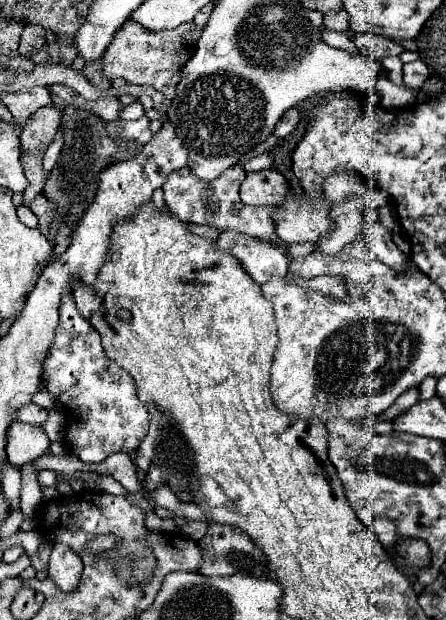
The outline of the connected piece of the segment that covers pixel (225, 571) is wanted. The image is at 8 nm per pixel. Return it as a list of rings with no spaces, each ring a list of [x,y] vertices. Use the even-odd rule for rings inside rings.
[[[212,524],[206,536],[198,542],[198,546],[204,552],[204,564],[200,568],[200,574],[206,576],[230,576],[230,574],[246,574],[246,576],[268,576],[268,558],[256,548],[256,544],[250,540],[246,532],[240,532],[240,528],[232,528],[226,524]]]

